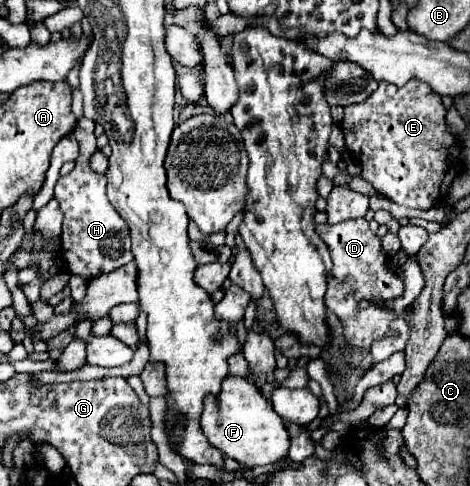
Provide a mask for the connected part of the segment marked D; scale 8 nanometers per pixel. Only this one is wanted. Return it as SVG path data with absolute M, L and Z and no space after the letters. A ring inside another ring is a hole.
M352 219L336 225L316 225L316 231L330 247L334 261L324 303L328 311L338 315L344 327L346 343L354 351L368 351L376 339L382 339L390 333L390 325L396 319L396 313L388 309L386 303L404 295L404 281L396 275L390 257L384 253L378 235L370 231L366 219ZM358 299L368 299L370 305L360 309Z

